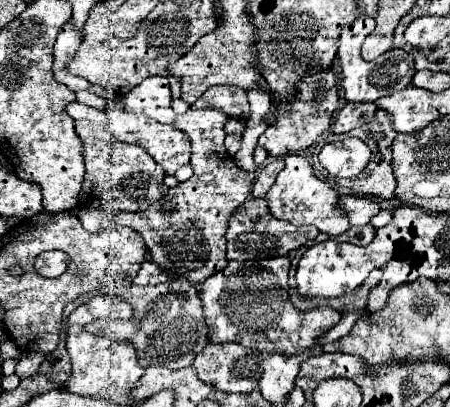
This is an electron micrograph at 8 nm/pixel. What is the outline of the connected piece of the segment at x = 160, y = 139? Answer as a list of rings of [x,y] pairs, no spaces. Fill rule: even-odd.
[[[116,98],[108,100],[106,104],[106,114],[110,118],[110,130],[114,132],[114,136],[122,142],[128,144],[138,144],[142,146],[162,168],[166,174],[174,174],[180,166],[188,164],[190,160],[190,140],[186,138],[184,132],[174,130],[174,126],[166,126],[166,124],[158,124],[148,116],[136,116],[136,114],[126,114],[118,108]]]

